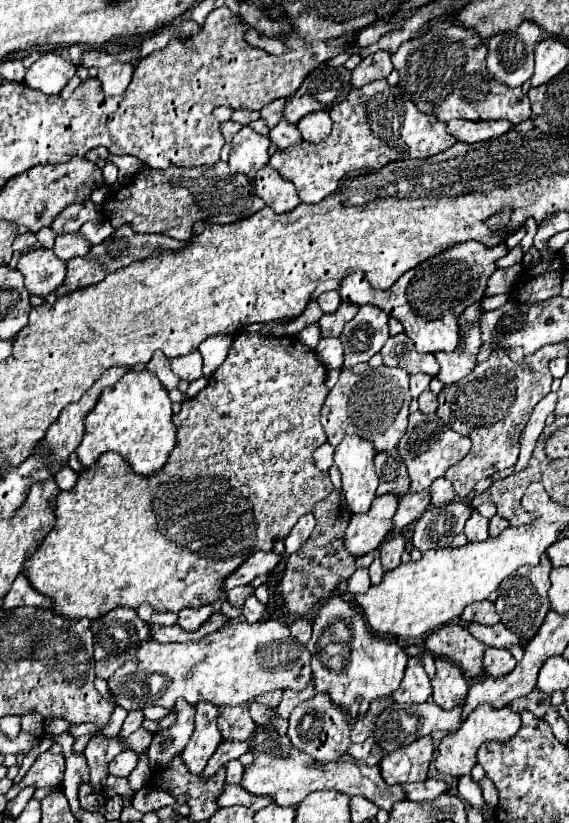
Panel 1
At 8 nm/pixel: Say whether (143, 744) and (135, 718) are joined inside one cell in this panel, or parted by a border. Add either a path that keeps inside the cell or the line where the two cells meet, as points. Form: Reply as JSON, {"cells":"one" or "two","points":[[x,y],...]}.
{"cells":"two","points":[[120,736],[126,738],[142,726]]}

